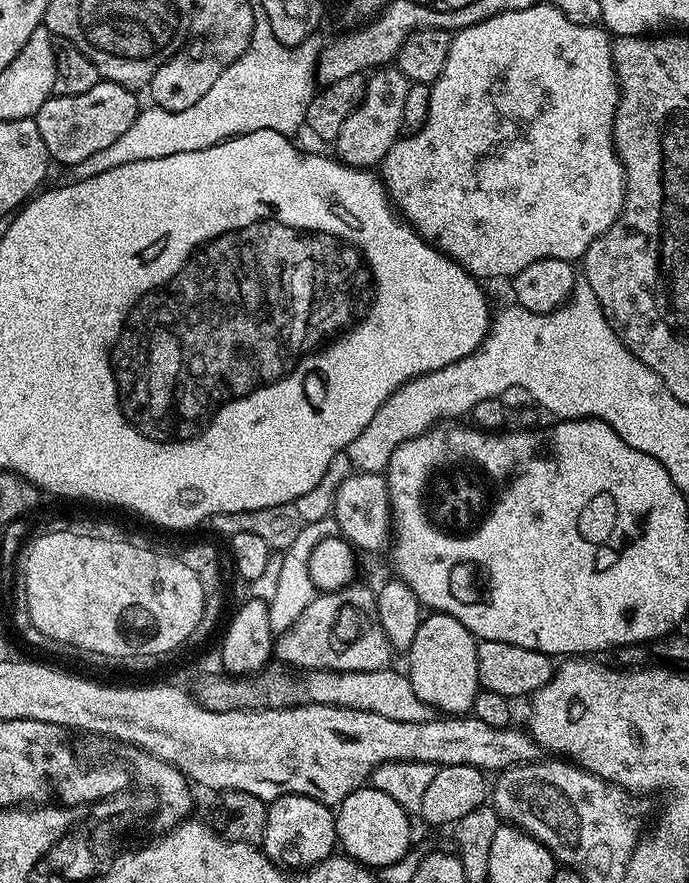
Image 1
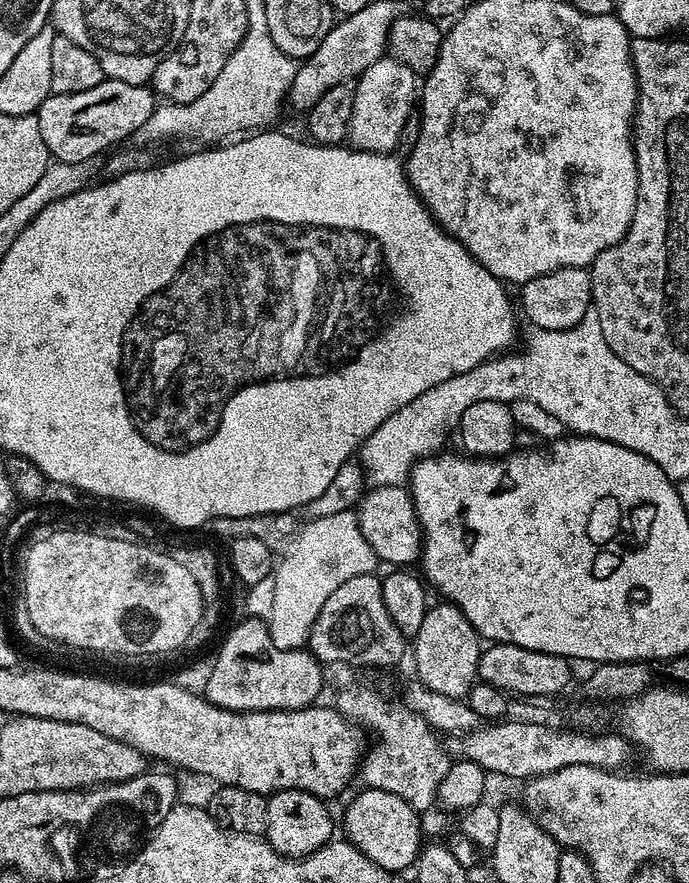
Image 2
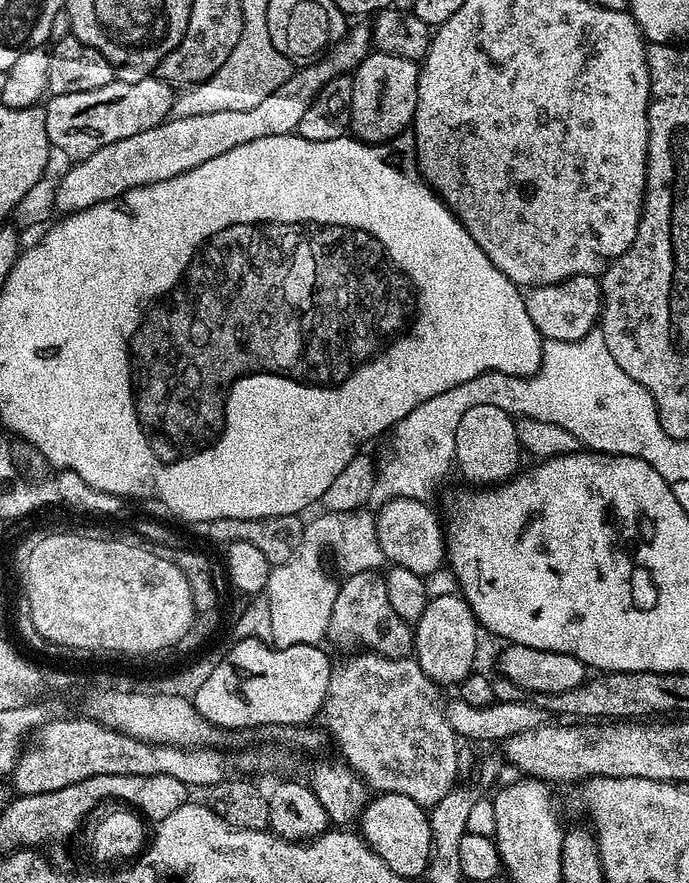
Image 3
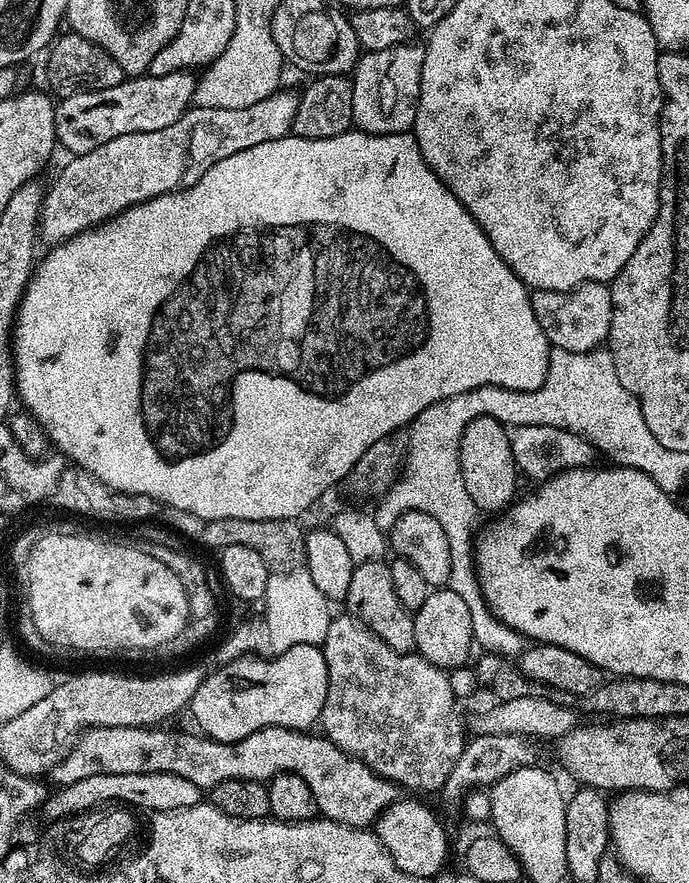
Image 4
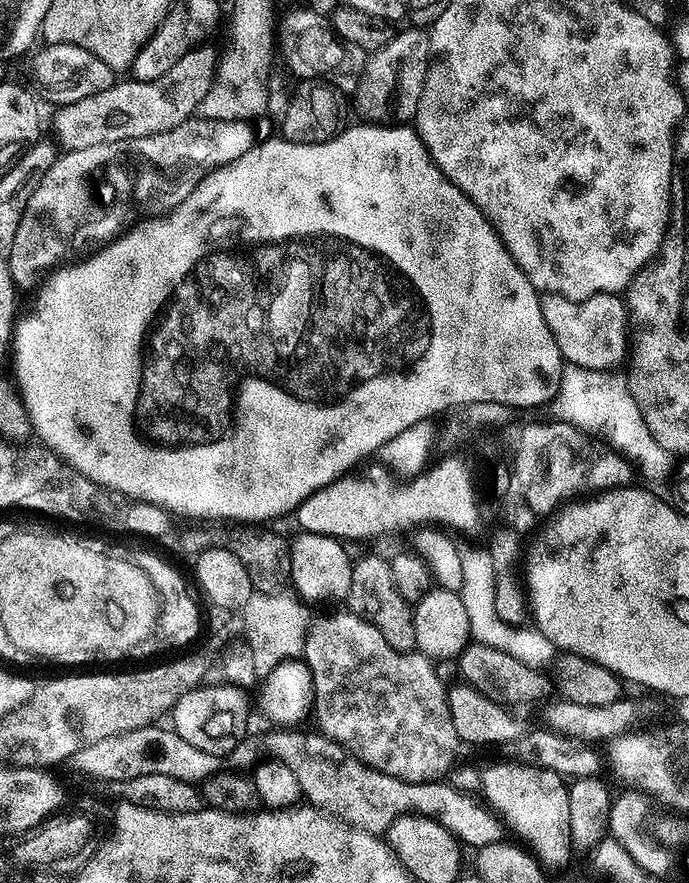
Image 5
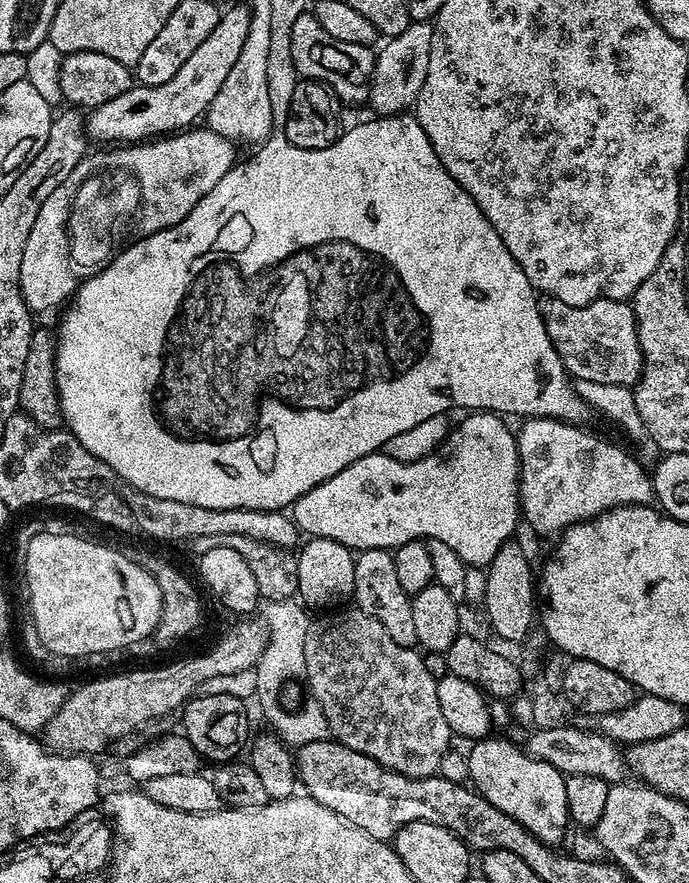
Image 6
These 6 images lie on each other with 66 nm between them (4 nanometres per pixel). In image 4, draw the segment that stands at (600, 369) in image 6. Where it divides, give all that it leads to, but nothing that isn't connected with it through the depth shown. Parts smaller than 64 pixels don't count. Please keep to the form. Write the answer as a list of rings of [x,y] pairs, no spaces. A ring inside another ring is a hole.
[[[590,282],[569,292],[535,290],[531,293],[534,318],[542,326],[552,348],[571,352],[594,352],[607,341],[612,317],[612,289],[607,283]]]

